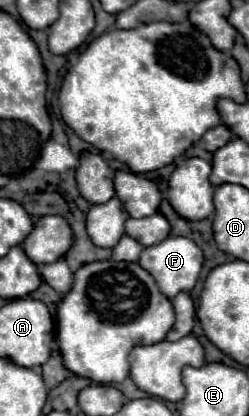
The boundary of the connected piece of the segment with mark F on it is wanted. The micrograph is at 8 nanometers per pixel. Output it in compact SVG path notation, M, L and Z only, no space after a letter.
M166 237L158 245L146 247L140 255L138 265L142 265L142 269L146 269L158 281L158 287L162 289L162 293L172 299L180 291L190 291L196 285L200 269L202 269L202 261L204 261L202 251L192 239L188 239L188 237Z

